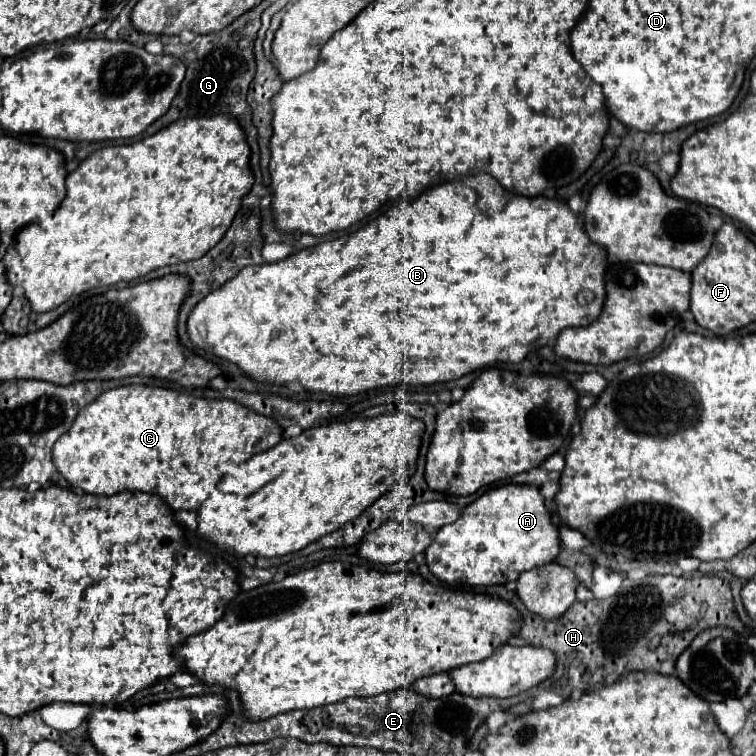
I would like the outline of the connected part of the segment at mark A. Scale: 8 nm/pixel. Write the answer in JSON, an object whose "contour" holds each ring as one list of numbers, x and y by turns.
{"contour":[[500,485,462,509,458,521,444,525,426,549,430,571,458,587,486,587,516,581,520,573,552,563,560,553,558,525,544,505,538,485]]}

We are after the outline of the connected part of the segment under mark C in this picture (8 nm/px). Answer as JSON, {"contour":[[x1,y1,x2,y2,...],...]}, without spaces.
{"contour":[[124,385,110,389,82,409,70,429,54,445,58,473,90,495,114,495,120,491,146,491,160,495,172,509,198,511,218,481,238,463,282,441,282,427,230,399,200,399,176,389,150,385]]}

